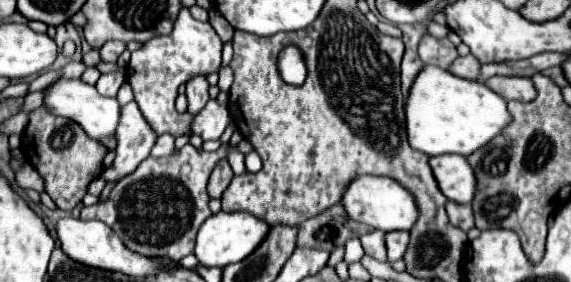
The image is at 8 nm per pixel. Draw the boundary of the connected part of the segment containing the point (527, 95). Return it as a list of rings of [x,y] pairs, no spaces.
[[[495,76],[488,79],[485,85],[491,87],[501,97],[505,97],[507,101],[511,101],[511,99],[531,101],[537,95],[531,77]]]

